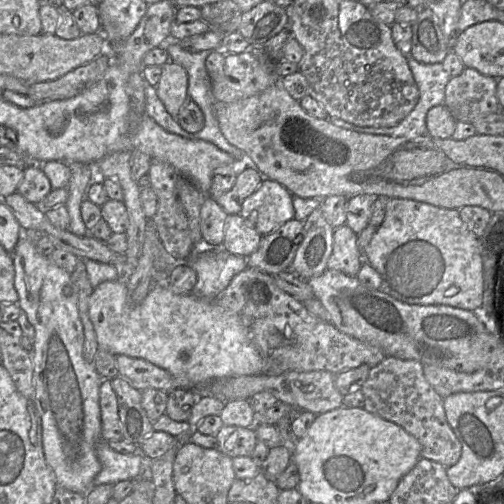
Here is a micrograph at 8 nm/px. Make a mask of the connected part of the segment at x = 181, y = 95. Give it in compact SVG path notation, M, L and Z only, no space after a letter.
M167 62L162 66L161 77L155 88L166 111L176 119L189 99L186 70L175 62Z

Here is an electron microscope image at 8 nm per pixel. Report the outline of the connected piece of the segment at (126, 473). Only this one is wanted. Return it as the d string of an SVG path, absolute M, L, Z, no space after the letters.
M106 441L96 445L96 455L102 465L94 479L94 485L111 484L123 480L136 480L142 471L143 454L122 454L110 448Z

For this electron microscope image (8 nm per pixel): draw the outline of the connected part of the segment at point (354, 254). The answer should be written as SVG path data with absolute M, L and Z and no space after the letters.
M346 224L334 229L333 250L327 269L357 276L364 258L357 245L358 235Z

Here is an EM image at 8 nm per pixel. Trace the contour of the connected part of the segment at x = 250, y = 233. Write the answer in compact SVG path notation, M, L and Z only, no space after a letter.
M240 214L228 215L222 247L231 254L248 257L257 250L262 235Z

